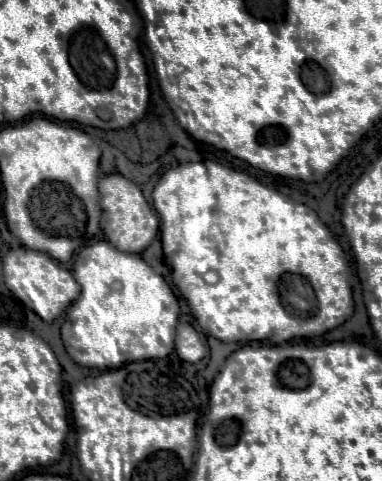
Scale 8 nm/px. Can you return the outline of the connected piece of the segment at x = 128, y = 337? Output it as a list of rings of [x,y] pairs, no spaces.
[[[96,241],[94,245],[84,247],[74,261],[74,279],[80,283],[82,293],[70,305],[68,319],[62,325],[62,341],[68,355],[84,367],[96,369],[118,369],[130,361],[144,359],[162,359],[174,349],[174,329],[178,323],[178,301],[164,281],[162,275],[142,261],[138,255],[122,253],[114,249],[108,241]]]

